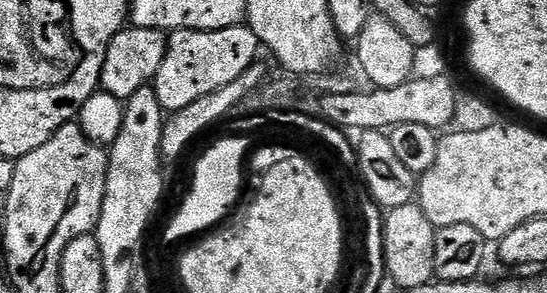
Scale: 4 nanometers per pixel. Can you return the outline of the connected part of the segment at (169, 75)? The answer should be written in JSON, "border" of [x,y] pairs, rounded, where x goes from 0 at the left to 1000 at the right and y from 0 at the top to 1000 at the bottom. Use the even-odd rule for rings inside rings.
{"border":[[[450,82],[406,96],[404,102],[318,102],[305,119],[307,160],[296,205],[296,232],[289,232],[282,270],[282,304],[289,328],[289,355],[302,382],[320,382],[355,355],[355,341],[369,341],[369,328],[384,328],[384,314],[399,314],[399,300],[413,300],[413,287],[433,287],[439,263],[468,212],[468,181],[479,160],[472,123]]]}

